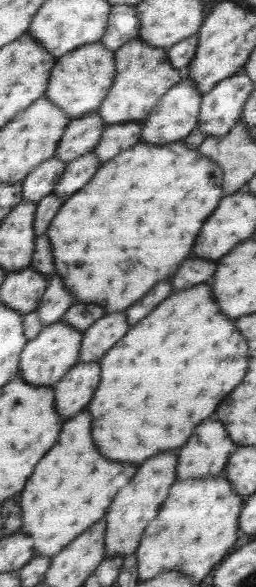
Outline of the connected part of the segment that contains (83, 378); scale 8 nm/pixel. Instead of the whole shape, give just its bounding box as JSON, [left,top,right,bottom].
[52,361,100,419]

